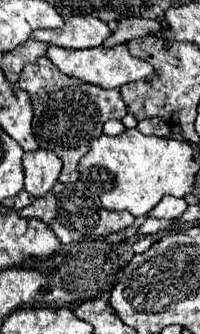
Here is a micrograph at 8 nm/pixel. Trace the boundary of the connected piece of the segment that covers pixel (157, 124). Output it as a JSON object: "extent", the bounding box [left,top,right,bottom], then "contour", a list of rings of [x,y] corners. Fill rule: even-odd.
{"extent":[137,117,171,137],"contour":[[[159,117],[139,121],[137,129],[139,129],[141,133],[145,133],[145,135],[155,135],[155,137],[169,137],[169,135],[171,135],[169,125],[167,125],[163,119],[159,119]]]}

